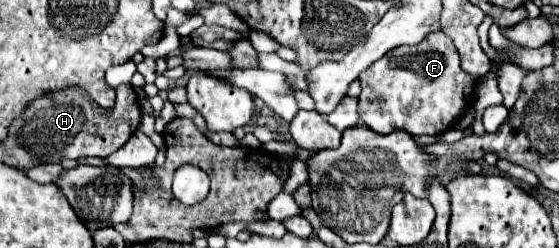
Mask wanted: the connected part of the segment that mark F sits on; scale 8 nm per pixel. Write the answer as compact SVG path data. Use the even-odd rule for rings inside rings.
M429 33L421 45L401 45L377 59L359 77L359 119L375 133L387 135L405 129L409 135L435 135L449 125L471 105L475 83L461 69L453 41L443 33Z

